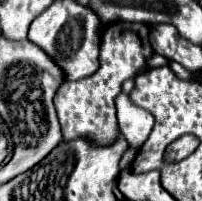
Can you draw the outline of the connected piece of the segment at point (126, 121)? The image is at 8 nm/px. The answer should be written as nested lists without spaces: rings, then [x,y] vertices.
[[[120,93],[116,98],[116,117],[118,127],[124,133],[128,145],[134,151],[138,151],[152,131],[154,117],[146,109],[140,109],[138,105],[134,105],[125,93]]]

